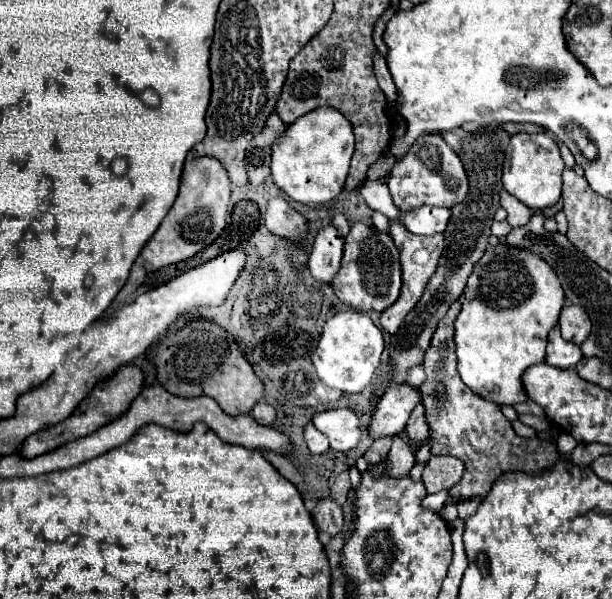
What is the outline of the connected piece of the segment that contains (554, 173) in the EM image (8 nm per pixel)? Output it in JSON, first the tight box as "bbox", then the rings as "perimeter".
{"bbox":[503,133,565,211],"perimeter":[[[519,133],[511,137],[511,143],[505,151],[505,167],[503,167],[503,187],[525,203],[529,209],[541,211],[545,207],[553,207],[561,197],[561,175],[565,171],[565,163],[559,153],[559,145],[547,133]]]}

